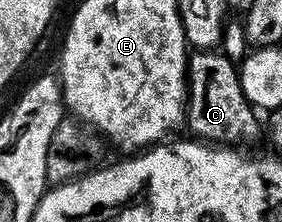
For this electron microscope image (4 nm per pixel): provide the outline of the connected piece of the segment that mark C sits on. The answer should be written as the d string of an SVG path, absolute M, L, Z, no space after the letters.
M193 51L187 57L187 104L185 106L185 119L187 122L187 129L194 133L196 140L201 143L216 143L221 147L245 147L248 141L262 140L263 137L263 121L259 118L258 110L255 106L246 99L243 95L243 87L241 86L241 75L238 66L230 61L221 51Z

